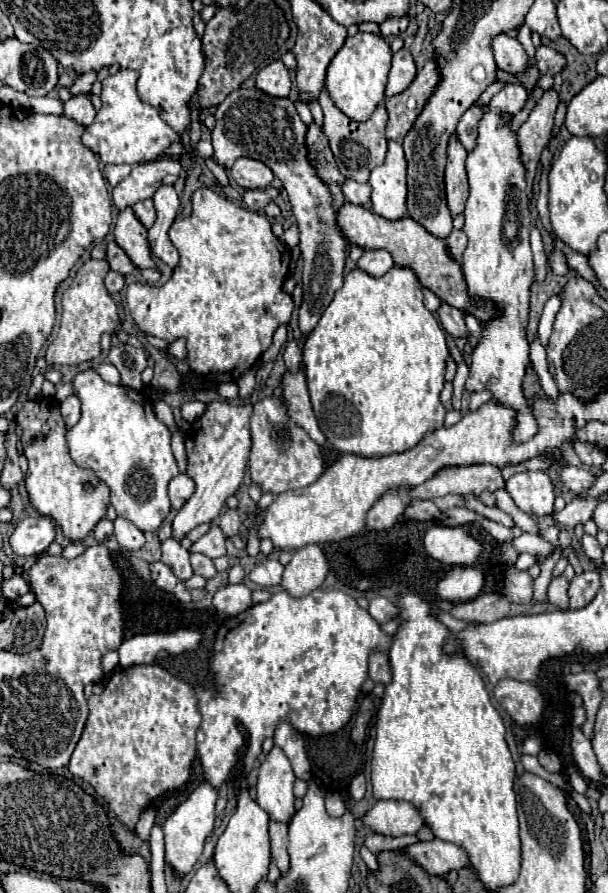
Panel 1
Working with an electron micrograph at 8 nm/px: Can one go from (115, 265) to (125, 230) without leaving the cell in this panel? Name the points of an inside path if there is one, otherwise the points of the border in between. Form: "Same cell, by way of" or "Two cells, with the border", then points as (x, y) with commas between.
Two cells, with the border (114, 241), (124, 250), (124, 253), (126, 253), (126, 255), (128, 255), (128, 257), (132, 260), (132, 263), (135, 265), (135, 268)

